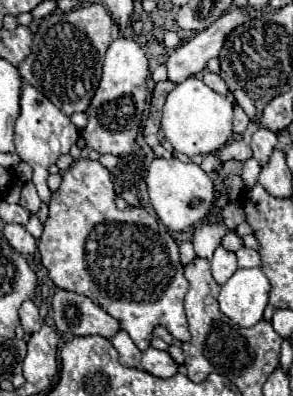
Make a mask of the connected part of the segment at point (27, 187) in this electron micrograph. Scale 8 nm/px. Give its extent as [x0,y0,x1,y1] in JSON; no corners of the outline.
[19,181,41,213]

